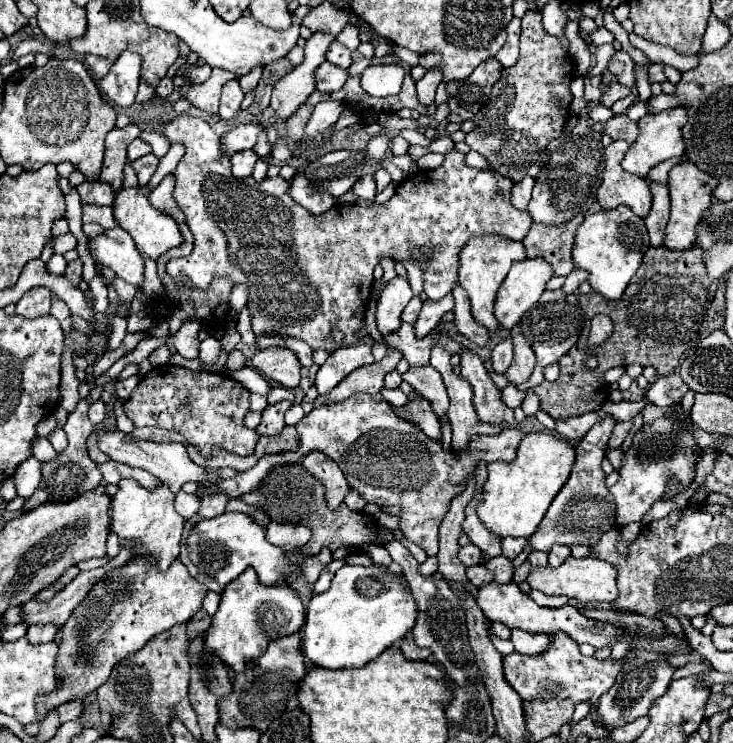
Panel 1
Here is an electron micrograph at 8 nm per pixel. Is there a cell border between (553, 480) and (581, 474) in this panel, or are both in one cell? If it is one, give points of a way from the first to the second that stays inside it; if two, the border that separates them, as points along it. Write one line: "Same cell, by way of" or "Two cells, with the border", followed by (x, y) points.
Two cells, with the border (529, 540), (536, 532), (542, 519), (546, 516), (548, 507), (552, 504), (554, 497), (570, 478), (570, 473), (575, 463), (575, 443)

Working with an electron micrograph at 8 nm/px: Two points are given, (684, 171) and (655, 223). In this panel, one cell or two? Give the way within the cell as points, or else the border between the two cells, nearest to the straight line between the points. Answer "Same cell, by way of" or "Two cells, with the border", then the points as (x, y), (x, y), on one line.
Two cells, with the border (664, 246), (665, 230), (669, 221), (670, 206), (669, 189), (667, 185)

